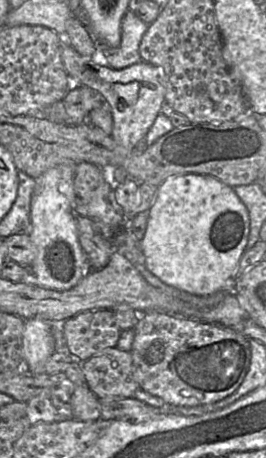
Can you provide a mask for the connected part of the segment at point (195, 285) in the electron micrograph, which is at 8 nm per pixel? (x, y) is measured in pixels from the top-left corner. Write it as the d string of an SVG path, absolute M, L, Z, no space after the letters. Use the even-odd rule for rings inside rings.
M188 173L170 176L158 186L140 243L146 268L163 283L207 296L227 288L246 251L249 232L248 210L233 187L212 176Z

